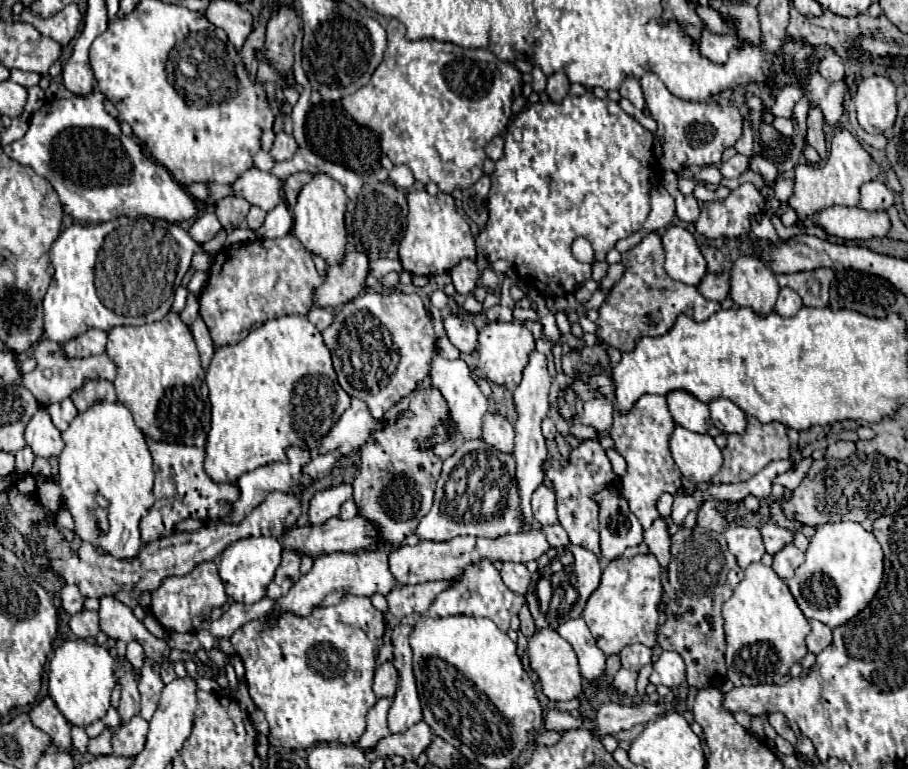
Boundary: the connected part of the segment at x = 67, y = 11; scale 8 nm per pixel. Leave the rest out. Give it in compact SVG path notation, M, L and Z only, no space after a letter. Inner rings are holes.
M67 5L65 9L61 9L59 13L47 17L47 19L35 17L29 9L25 9L21 15L15 15L15 17L19 17L19 21L31 23L41 35L55 39L63 47L77 35L79 25L81 25L81 13L79 13L77 5Z

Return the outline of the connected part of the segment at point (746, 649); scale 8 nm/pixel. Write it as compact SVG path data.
M753 563L745 569L743 581L735 587L733 597L723 605L725 635L727 635L727 679L735 685L779 683L793 663L799 663L805 653L805 637L811 629L785 579L771 567Z

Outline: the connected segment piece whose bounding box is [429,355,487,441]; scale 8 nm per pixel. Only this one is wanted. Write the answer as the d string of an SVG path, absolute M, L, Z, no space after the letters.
M435 357L433 359L433 365L431 365L431 385L437 385L437 389L441 389L443 397L447 399L449 403L449 409L451 409L451 419L457 427L457 435L465 441L471 441L471 439L479 439L481 437L481 421L483 421L483 415L487 411L487 399L485 395L481 393L481 389L477 387L477 383L471 379L471 373L469 373L469 367L463 359L457 359L457 361L449 361L449 359L443 359L443 357Z

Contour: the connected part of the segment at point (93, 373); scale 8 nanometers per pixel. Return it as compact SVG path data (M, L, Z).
M41 339L33 347L33 359L37 361L37 367L31 373L21 375L21 385L27 387L35 395L35 399L39 401L41 407L47 407L51 403L63 401L65 397L71 397L75 391L79 391L83 387L83 383L87 379L107 379L107 381L115 379L115 365L107 357L107 353L95 355L95 357L85 357L85 359L69 359L69 357L65 357L63 347L59 343Z

